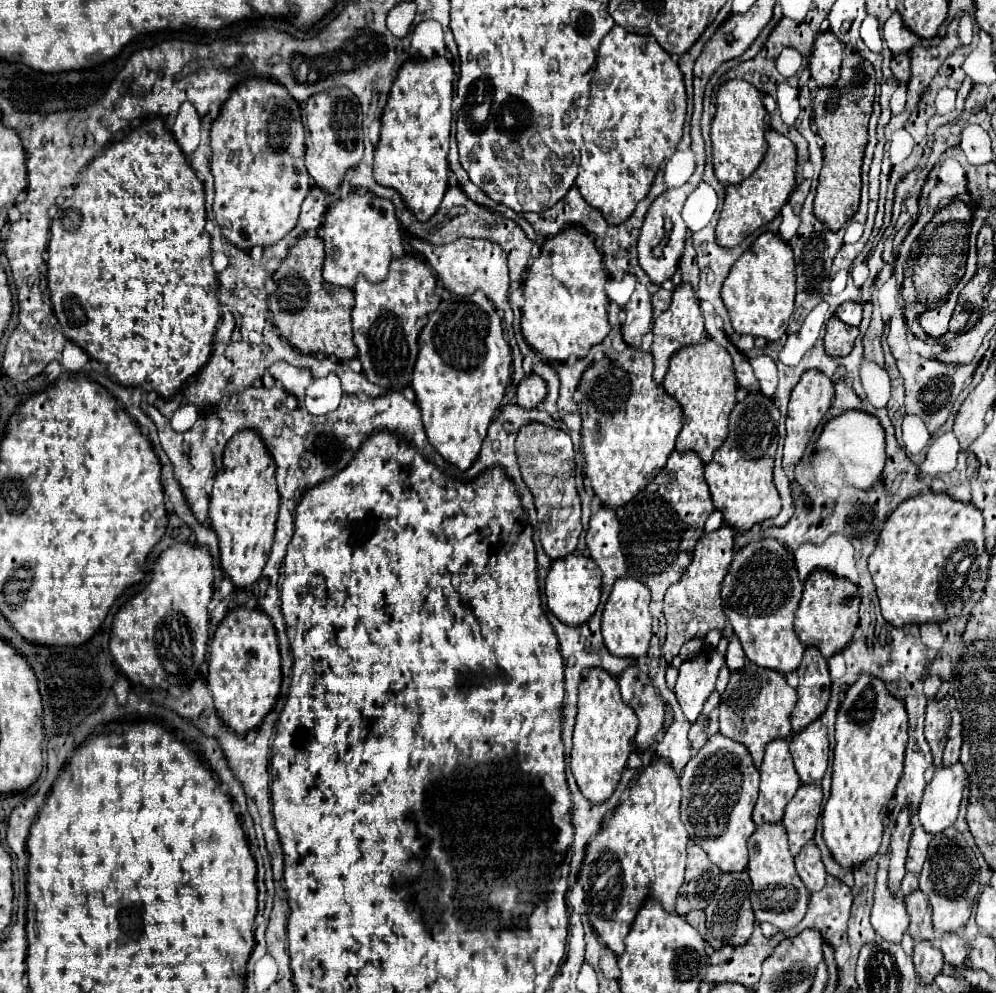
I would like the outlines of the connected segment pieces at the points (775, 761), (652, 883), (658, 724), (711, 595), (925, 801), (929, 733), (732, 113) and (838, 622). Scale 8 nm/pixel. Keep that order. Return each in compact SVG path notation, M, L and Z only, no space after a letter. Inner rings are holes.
M776 739L768 743L760 767L760 795L752 811L754 823L780 823L784 807L798 787L800 779L796 779L796 771L792 767L788 741Z
M664 759L652 761L638 777L636 785L630 789L628 797L618 805L614 815L606 821L606 825L598 831L596 839L590 843L582 869L580 881L584 885L586 905L588 905L588 919L600 939L614 955L624 953L624 939L634 923L638 909L644 905L646 899L656 899L664 907L664 911L674 911L676 895L684 879L684 865L686 865L686 845L688 845L688 831L680 819L680 783L672 767L664 763Z
M628 667L624 675L620 675L618 685L624 703L630 705L640 719L640 727L636 733L636 747L640 751L646 751L656 743L658 733L664 729L666 701L662 699L660 691L652 685L648 673L640 667Z
M722 525L712 533L704 533L694 549L694 559L690 567L684 571L682 579L674 583L664 597L664 617L666 617L666 641L662 647L662 655L666 663L672 663L674 655L678 655L680 647L692 637L686 635L686 629L696 629L696 635L702 637L708 629L722 629L726 625L726 617L722 611L720 589L722 581L728 573L728 567L734 557L734 535L732 527ZM702 621L702 623L700 623ZM696 623L696 625L692 625Z
M958 761L950 767L940 767L934 779L926 785L918 817L928 833L940 833L954 825L958 817L958 807L966 787L966 771Z
M948 697L938 701L932 699L928 701L926 707L926 741L932 749L934 765L942 765L942 753L946 747L946 737L950 729L950 709L948 709Z
M732 79L724 83L718 91L716 115L712 121L710 137L714 145L714 153L712 153L714 173L722 185L736 185L742 179L750 177L758 169L766 153L764 133L768 125L764 123L766 109L764 109L762 97L764 95L752 83L742 81L742 79Z
M824 569L814 571L804 583L804 593L794 619L794 631L800 643L806 647L816 647L826 659L840 653L850 643L858 625L858 605L858 587L852 585L852 581L840 579L836 575L832 577Z

